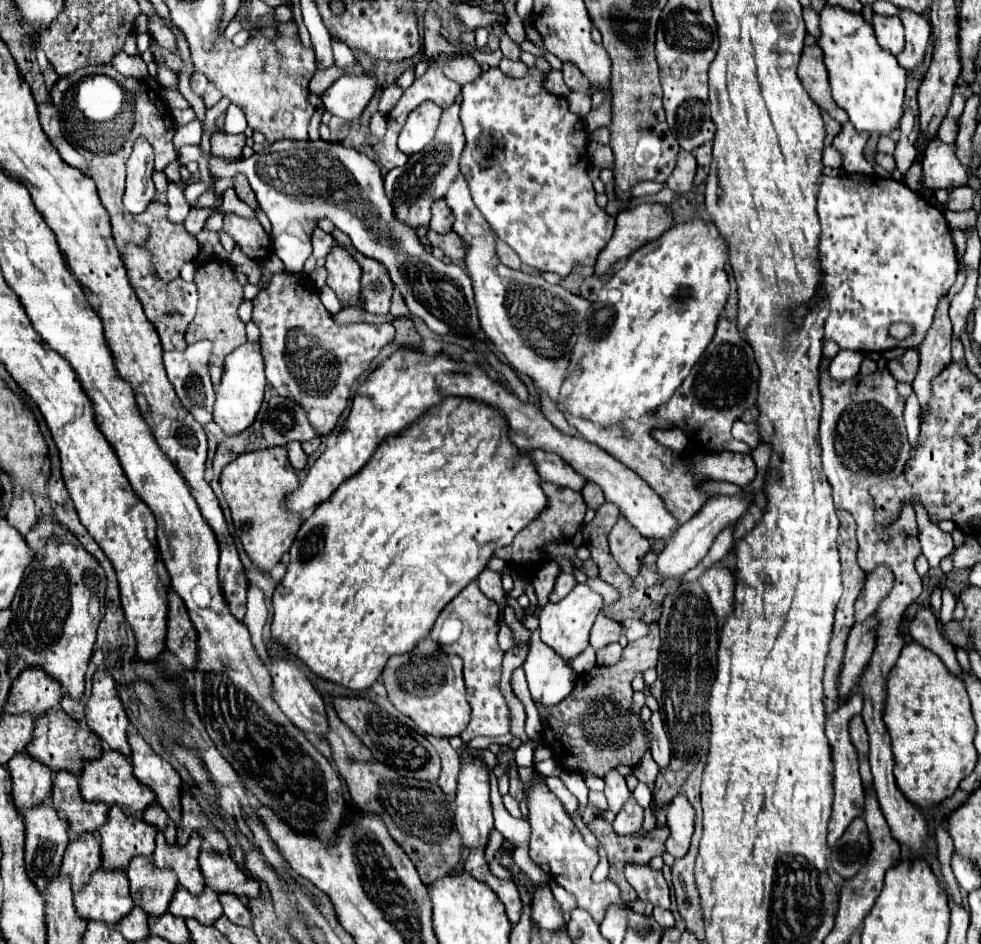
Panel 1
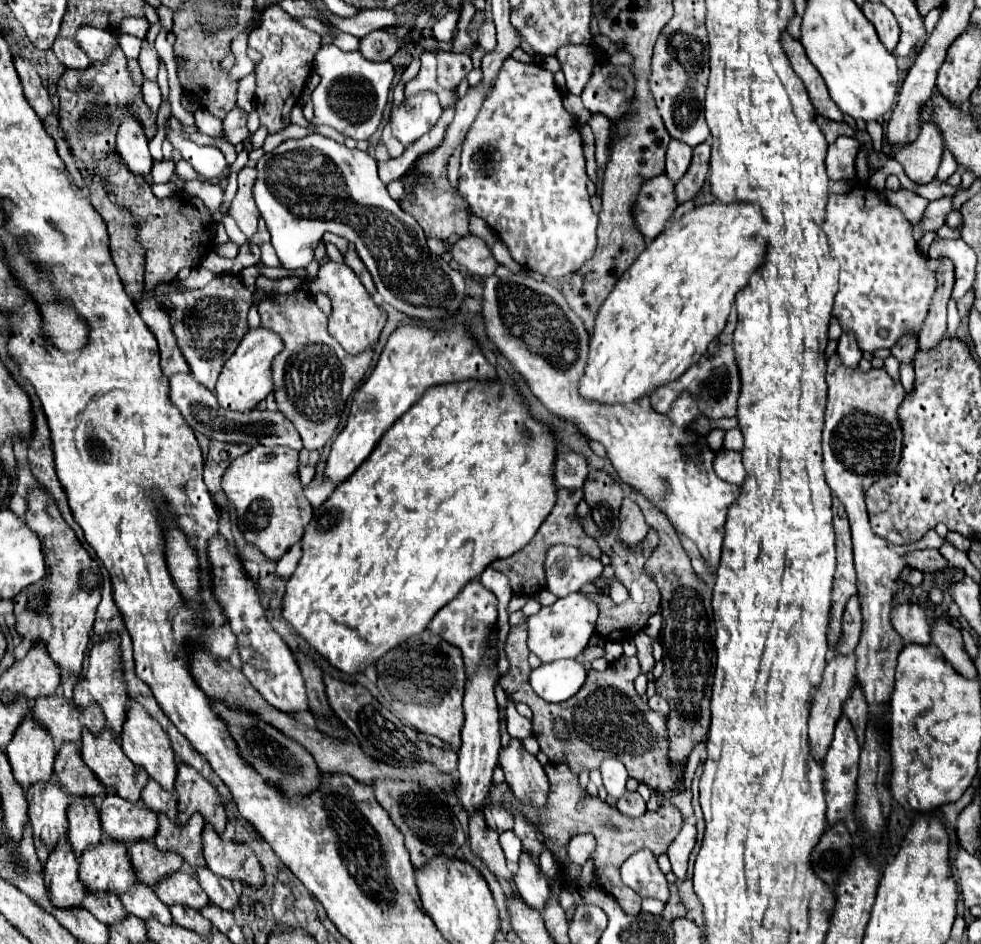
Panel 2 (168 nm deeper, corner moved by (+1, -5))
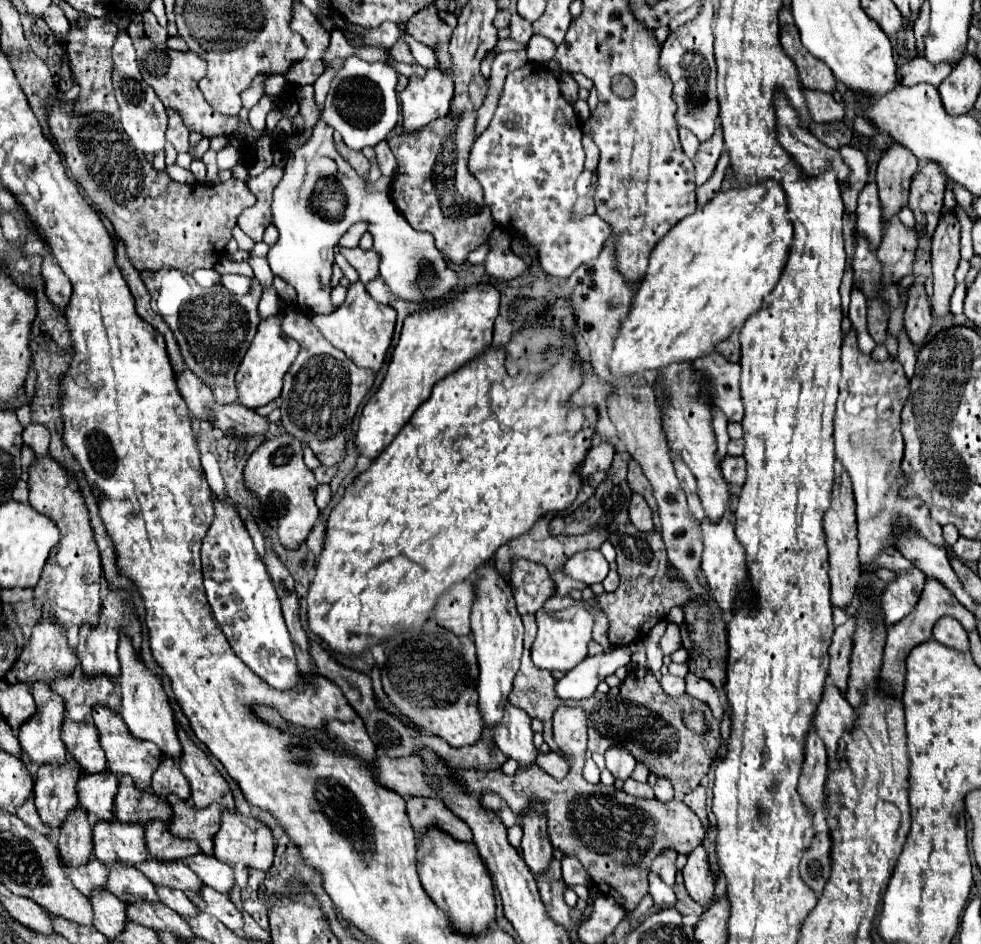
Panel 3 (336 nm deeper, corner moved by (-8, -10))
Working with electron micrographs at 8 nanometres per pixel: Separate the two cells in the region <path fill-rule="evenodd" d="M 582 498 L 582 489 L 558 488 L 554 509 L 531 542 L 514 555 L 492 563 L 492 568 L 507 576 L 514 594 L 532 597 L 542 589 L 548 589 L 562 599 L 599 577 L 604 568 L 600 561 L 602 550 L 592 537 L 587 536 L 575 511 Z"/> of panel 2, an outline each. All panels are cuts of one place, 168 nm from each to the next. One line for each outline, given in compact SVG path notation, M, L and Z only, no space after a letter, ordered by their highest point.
M558 488L554 509L551 510L547 519L543 521L531 542L527 543L526 547L514 553L514 555L497 559L492 563L492 568L507 576L508 583L510 583L514 594L532 597L534 594L542 591L542 589L546 589L544 564L546 563L548 549L555 544L573 546L578 551L584 552L584 554L588 554L594 559L600 559L602 550L592 537L587 536L583 526L581 526L580 517L578 517L575 511L582 498L584 498L582 489L570 490L570 488Z
M555 544L548 549L545 573L546 589L562 599L591 583L603 571L600 559L594 559L576 547Z

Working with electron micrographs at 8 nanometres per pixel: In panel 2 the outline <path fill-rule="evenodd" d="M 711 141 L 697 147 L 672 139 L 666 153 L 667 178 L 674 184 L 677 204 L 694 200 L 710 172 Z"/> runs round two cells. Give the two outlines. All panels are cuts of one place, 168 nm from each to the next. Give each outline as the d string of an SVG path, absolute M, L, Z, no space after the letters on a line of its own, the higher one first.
M672 139L666 153L667 178L673 184L677 184L691 166L691 161L692 147L679 140Z
M711 141L701 143L692 148L691 166L681 177L677 184L674 184L674 193L677 204L694 200L698 191L704 187L710 172Z

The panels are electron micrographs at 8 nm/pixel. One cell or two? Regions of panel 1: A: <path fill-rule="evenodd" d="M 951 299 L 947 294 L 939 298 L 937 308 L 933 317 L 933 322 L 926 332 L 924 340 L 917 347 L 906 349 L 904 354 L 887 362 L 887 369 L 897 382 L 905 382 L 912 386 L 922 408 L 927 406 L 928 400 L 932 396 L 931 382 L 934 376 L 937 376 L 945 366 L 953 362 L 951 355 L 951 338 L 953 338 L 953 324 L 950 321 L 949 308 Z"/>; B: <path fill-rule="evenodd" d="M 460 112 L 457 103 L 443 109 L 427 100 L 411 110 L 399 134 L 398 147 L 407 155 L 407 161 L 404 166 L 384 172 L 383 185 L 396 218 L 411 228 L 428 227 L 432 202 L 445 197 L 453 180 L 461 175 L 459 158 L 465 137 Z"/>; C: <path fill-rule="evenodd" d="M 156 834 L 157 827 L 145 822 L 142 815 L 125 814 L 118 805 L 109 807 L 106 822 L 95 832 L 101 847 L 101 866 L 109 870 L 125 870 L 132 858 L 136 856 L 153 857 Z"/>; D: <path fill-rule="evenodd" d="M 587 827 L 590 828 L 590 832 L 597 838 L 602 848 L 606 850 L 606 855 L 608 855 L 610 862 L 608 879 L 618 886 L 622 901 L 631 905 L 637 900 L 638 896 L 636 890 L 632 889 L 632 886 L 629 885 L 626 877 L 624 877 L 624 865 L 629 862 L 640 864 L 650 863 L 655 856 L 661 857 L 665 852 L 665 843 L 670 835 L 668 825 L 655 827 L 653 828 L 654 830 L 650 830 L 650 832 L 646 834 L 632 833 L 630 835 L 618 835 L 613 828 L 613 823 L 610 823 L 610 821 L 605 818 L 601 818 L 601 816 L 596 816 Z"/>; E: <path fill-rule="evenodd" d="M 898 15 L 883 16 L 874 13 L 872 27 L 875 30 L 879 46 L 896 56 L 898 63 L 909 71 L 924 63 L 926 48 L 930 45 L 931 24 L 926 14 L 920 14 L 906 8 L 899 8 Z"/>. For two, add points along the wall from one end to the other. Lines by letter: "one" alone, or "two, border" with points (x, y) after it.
A: two, border (917, 347), (919, 360), (911, 384)
B: two, border (443, 109), (431, 140), (421, 149), (407, 157)
C: one
D: one
E: two, border (898, 15), (897, 17), (903, 28), (904, 43), (903, 48), (896, 56)

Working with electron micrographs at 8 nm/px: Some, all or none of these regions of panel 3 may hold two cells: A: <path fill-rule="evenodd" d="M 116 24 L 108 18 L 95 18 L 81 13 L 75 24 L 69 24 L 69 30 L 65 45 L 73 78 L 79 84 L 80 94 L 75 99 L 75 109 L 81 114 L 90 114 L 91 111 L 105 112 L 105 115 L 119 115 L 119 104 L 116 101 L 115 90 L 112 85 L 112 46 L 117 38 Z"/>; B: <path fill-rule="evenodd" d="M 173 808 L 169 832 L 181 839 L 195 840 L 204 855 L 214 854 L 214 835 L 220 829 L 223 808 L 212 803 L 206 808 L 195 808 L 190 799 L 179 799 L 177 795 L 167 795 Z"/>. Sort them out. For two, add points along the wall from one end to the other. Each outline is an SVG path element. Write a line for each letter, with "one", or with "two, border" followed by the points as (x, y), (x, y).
A: one
B: one

